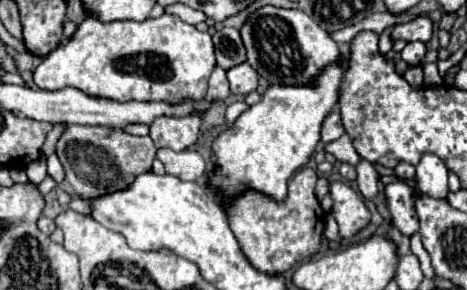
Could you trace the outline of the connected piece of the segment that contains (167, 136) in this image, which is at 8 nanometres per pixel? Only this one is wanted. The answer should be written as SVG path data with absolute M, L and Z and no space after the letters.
M161 116L149 126L149 136L157 148L171 148L171 150L185 150L197 142L199 136L199 116L189 118L169 118Z

